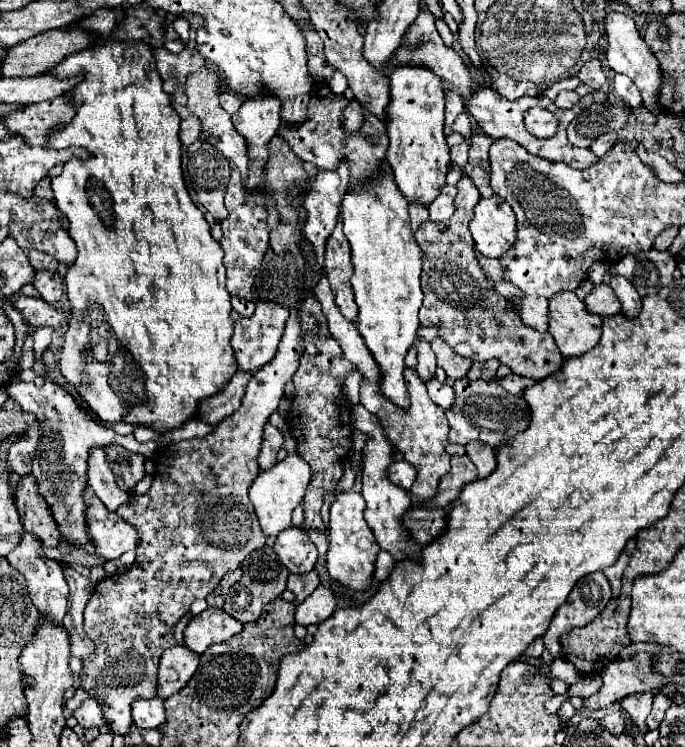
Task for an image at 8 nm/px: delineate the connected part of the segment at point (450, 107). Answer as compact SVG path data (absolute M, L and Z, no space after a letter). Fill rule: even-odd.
M446 90L446 126L450 128L456 116L464 112L464 102L454 90Z

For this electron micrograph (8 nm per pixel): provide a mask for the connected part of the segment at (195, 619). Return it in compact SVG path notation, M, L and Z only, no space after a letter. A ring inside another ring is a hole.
M208 608L202 614L192 616L184 630L184 642L190 650L202 654L208 646L226 642L240 632L242 624L234 616L228 616L222 608Z

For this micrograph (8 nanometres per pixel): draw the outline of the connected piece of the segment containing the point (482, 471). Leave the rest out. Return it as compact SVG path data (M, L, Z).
M474 440L466 446L466 454L474 462L474 466L478 468L478 478L486 478L496 468L494 448L488 444L480 444L478 440Z

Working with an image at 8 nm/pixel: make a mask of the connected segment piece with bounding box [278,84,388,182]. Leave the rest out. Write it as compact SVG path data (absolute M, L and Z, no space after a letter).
M326 84L324 86L314 86L312 98L308 104L308 120L304 124L296 124L296 128L284 128L280 126L278 134L290 144L296 156L300 156L306 162L312 162L318 168L336 168L340 158L348 158L350 164L350 182L354 180L368 180L370 176L376 174L380 168L386 148L388 148L388 136L386 136L386 126L380 118L366 114L366 122L358 134L348 134L340 126L340 116L346 106L344 96L336 96Z

